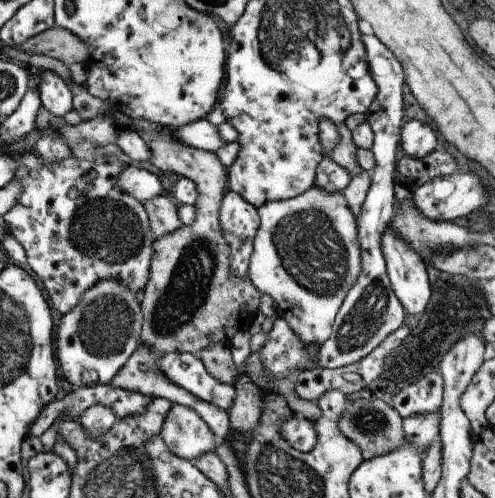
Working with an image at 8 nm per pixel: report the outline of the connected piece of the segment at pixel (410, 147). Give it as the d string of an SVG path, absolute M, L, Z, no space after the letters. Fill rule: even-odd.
M410 120L404 123L400 136L399 145L410 158L424 158L436 150L436 146L438 146L436 132L430 128L430 125L419 120Z

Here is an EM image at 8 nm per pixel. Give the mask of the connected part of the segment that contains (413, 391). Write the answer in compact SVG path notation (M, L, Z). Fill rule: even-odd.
M432 372L415 384L406 386L391 405L402 419L416 414L438 412L443 400L443 380L438 372Z

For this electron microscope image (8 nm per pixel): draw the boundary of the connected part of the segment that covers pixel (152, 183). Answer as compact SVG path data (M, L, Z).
M129 165L124 168L124 172L120 172L116 184L122 192L134 196L139 202L148 202L162 194L164 187L159 179L156 174L148 170L140 170L136 166Z

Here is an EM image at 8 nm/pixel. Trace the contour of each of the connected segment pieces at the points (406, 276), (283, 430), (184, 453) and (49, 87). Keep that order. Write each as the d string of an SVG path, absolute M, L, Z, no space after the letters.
M392 228L384 230L380 242L382 242L382 253L386 262L388 279L396 298L400 300L400 304L404 308L404 312L410 315L424 313L432 292L427 266L424 266L420 256L412 250L412 246L406 244L406 240L402 240L400 236L396 236L396 232L392 232Z
M294 414L280 426L280 436L300 453L311 452L317 442L314 424L300 414Z
M171 404L161 432L170 453L193 462L202 454L216 454L219 443L206 422L192 410L180 404Z
M42 70L42 81L37 86L42 105L58 118L73 109L73 95L69 86L54 71Z

